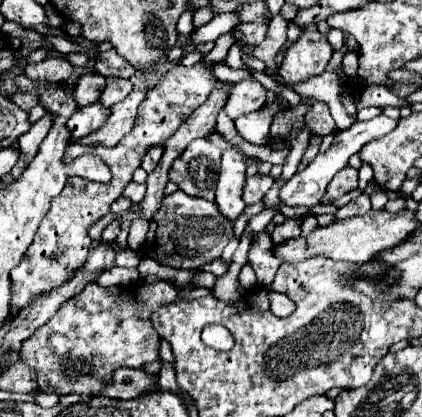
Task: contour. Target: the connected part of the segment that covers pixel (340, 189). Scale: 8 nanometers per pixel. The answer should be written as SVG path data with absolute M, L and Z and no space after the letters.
M349 165L341 169L329 183L329 191L327 191L327 197L325 197L323 205L335 201L337 197L341 197L341 195L345 195L349 191L358 189L358 181L359 172L357 169Z

